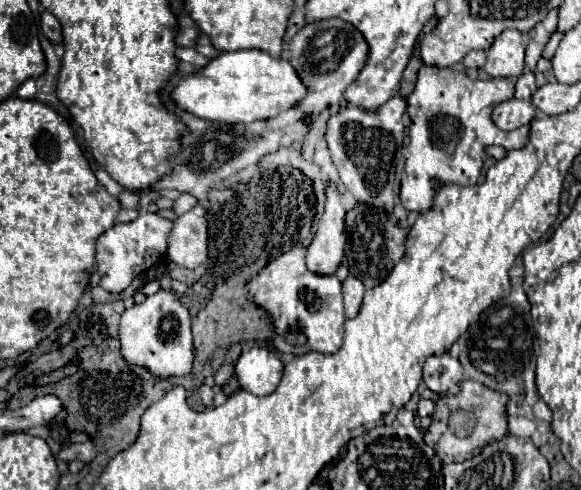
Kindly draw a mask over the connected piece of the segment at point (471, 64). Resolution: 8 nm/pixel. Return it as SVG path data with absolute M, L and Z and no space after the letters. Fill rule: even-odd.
M470 51L464 59L462 59L462 65L466 69L478 69L482 67L486 61L486 51Z

